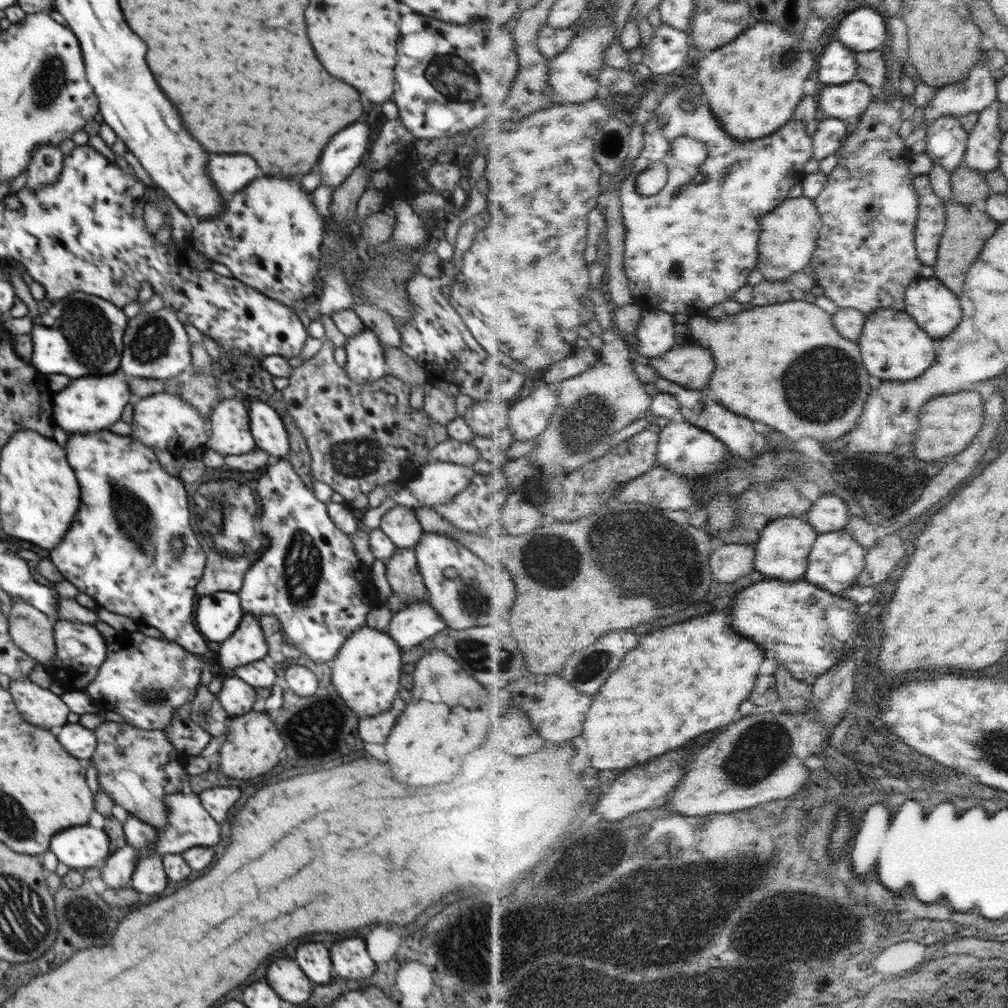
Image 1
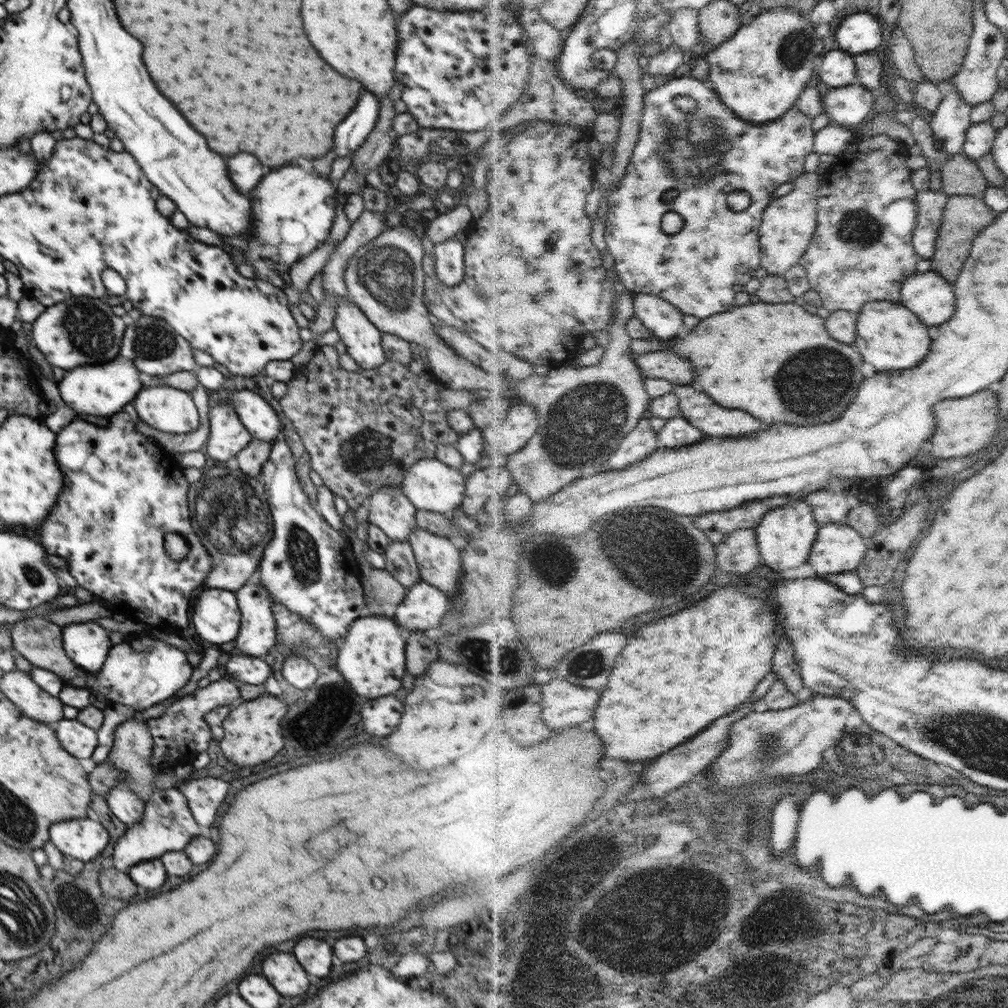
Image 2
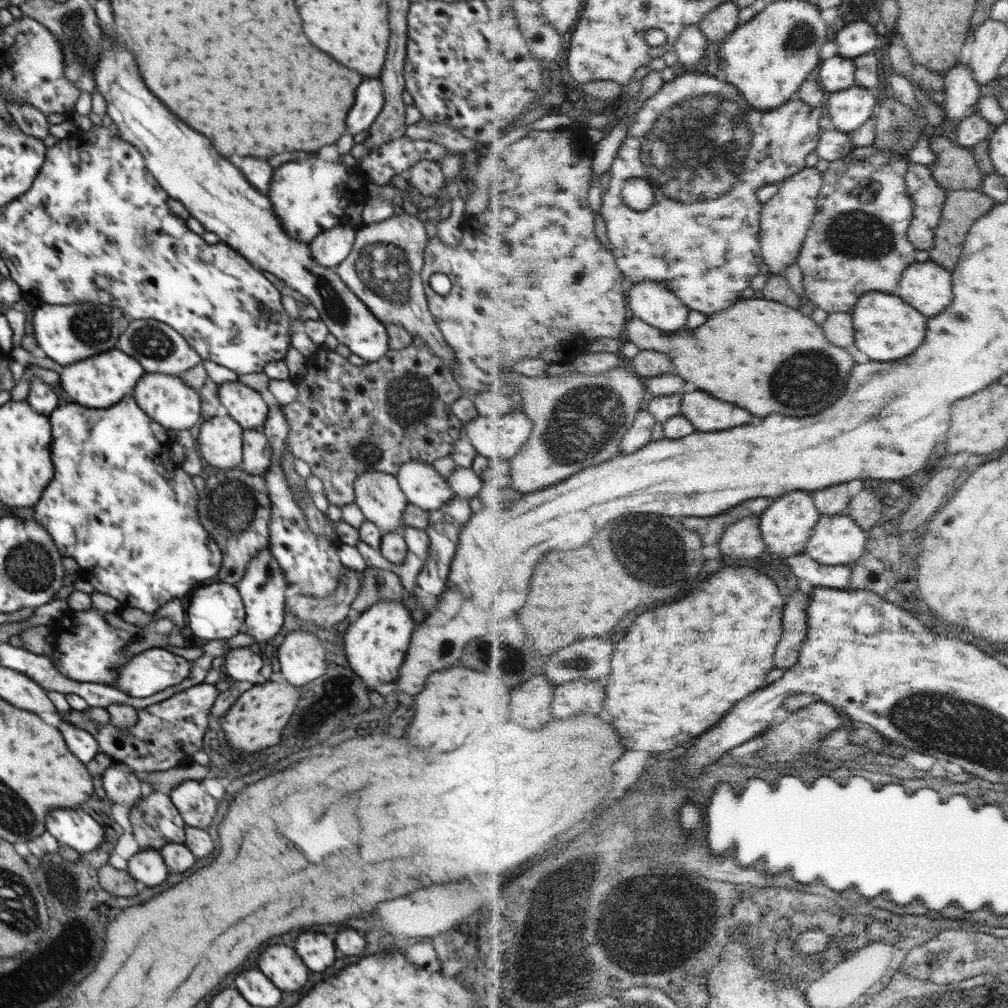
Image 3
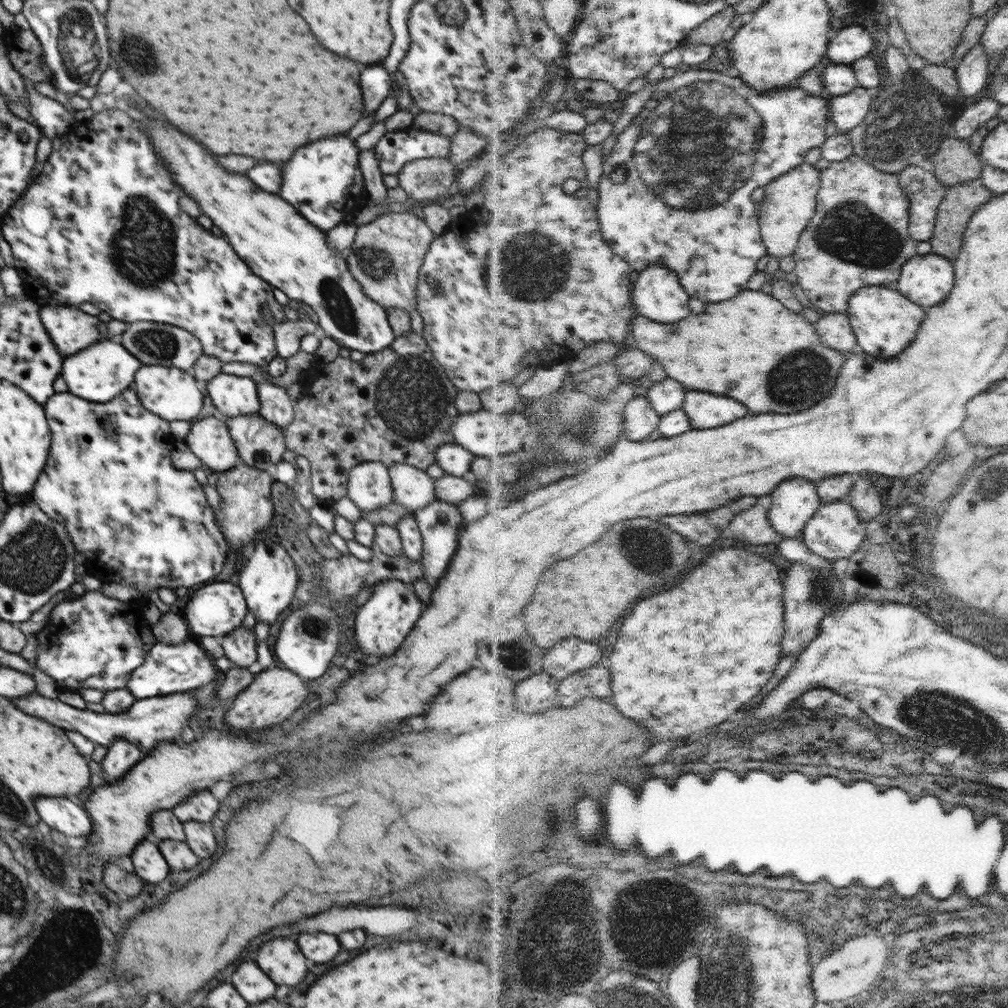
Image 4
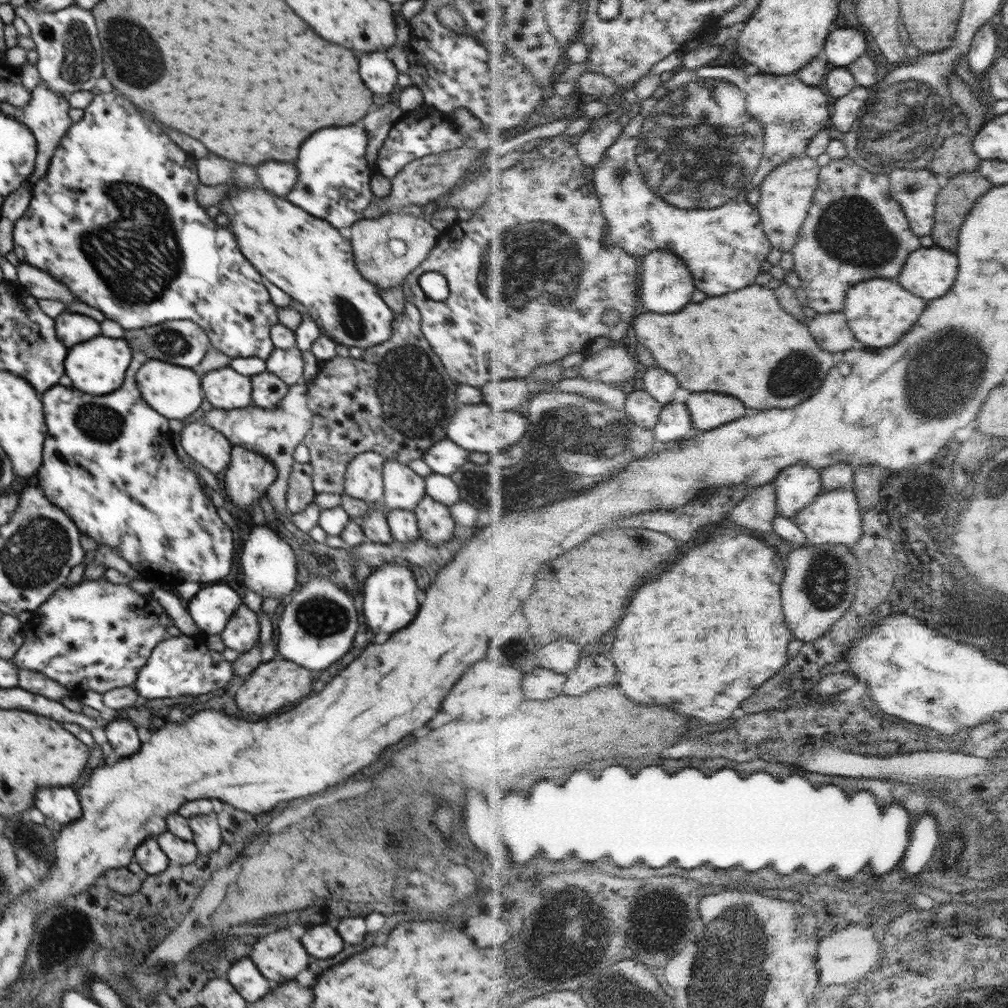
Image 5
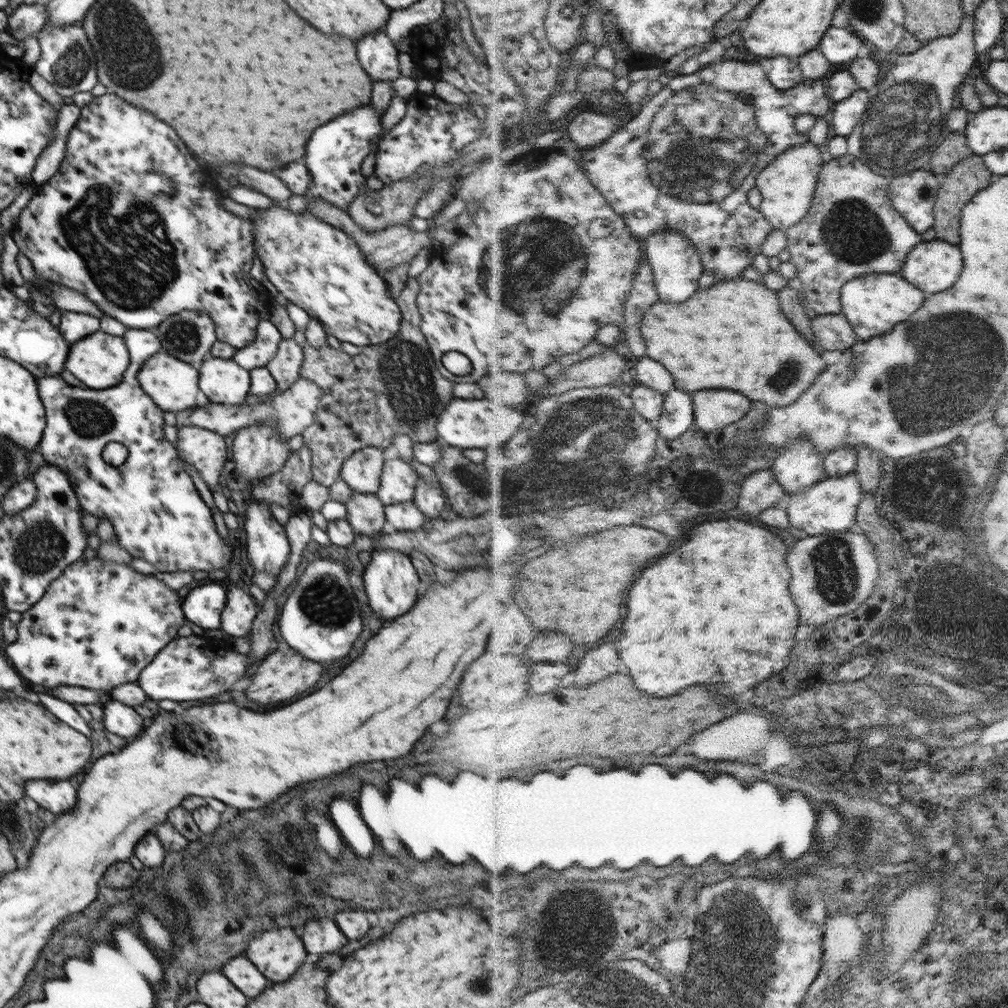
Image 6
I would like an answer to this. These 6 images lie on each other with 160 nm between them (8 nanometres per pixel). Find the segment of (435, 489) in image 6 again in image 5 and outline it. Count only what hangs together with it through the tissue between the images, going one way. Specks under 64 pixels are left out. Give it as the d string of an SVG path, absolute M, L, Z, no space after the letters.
M424 497L414 510L417 516L419 535L429 544L438 546L448 542L454 535L454 529L458 528L449 507L441 502Z

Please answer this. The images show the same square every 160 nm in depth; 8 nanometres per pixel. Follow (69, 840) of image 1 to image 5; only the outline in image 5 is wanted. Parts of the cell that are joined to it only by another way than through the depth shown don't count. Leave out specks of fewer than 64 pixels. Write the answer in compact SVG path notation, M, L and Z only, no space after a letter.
M72 788L38 790L36 808L46 816L47 820L56 820L63 826L82 816L79 796L76 796Z

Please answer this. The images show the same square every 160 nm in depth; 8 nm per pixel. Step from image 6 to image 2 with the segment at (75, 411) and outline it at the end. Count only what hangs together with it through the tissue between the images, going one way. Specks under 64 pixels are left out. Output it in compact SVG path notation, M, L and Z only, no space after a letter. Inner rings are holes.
M126 404L124 410L108 419L108 426L96 426L75 418L56 435L54 456L64 485L57 504L38 532L41 545L47 554L64 558L78 586L86 588L112 610L130 608L136 612L139 621L170 633L174 632L172 626L186 630L190 620L190 596L204 584L212 569L211 556L192 529L188 509L189 484L182 470L178 472L173 454L136 430L135 422L139 416L132 404ZM170 532L182 535L190 546L182 560L172 560L164 548L164 534Z

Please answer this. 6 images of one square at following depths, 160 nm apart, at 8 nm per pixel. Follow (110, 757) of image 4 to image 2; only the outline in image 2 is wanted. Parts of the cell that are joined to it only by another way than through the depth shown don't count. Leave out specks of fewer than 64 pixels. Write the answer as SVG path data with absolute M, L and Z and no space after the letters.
M125 785L115 786L106 800L114 816L117 816L127 827L142 820L145 803Z

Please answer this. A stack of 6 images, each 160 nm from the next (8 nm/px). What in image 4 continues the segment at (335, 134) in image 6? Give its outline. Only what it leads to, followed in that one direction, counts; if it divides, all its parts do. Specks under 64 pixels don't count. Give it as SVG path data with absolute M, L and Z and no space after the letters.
M334 136L312 142L294 152L282 168L280 198L291 204L310 224L329 231L344 224L344 218L367 205L365 178L359 167L360 150L349 136Z

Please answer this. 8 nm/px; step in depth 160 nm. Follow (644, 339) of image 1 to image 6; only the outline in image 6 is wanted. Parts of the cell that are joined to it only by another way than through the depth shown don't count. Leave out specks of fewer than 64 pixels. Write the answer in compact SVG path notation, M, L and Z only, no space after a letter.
M663 230L655 232L646 241L647 256L649 262L654 266L654 275L661 300L666 302L686 302L690 300L698 288L700 288L700 278L706 272L702 255L693 244L689 236L679 230Z

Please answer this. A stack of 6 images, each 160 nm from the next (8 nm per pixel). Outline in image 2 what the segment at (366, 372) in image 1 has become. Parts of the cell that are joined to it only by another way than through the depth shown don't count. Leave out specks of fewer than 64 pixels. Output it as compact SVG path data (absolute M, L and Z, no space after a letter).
M337 298L335 302L335 319L334 326L341 338L341 341L346 345L347 353L356 361L356 364L361 369L378 369L381 364L387 361L384 349L381 345L381 330L368 320L368 317L354 304L351 299L343 300Z

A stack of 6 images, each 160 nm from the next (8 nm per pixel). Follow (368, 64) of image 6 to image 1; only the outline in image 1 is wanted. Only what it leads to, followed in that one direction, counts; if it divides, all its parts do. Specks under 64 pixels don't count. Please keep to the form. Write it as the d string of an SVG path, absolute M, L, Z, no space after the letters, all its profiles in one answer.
M354 122L354 126L348 126L328 142L318 162L320 186L336 189L350 176L361 164L360 158L370 140L368 134L366 122Z

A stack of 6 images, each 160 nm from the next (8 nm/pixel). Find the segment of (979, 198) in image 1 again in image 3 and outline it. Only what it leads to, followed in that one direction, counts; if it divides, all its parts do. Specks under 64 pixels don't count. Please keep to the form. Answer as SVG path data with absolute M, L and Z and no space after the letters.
M937 133L930 137L930 146L935 156L938 156L936 163L933 165L937 182L948 191L979 189L983 181L984 172L976 164L972 148L955 145L953 140L953 138L950 139L948 136Z

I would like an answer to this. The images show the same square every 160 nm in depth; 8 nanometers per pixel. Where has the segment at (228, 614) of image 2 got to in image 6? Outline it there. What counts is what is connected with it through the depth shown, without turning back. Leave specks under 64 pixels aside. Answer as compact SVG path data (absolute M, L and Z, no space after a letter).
M206 582L206 586L191 586L184 604L181 603L185 618L202 629L221 628L222 611L226 606L224 589L224 586L210 582Z

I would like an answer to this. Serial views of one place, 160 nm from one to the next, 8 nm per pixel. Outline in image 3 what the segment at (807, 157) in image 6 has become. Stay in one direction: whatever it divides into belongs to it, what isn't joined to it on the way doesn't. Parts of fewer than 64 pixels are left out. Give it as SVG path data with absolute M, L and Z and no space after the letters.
M806 167L780 184L779 192L765 203L761 230L761 243L765 262L771 274L786 274L801 257L809 230L818 216L818 201L825 186L825 175L816 167Z

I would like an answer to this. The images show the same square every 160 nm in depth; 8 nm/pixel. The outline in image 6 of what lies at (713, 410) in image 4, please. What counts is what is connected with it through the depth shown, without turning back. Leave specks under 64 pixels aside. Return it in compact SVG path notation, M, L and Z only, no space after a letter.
M699 390L694 402L696 424L706 432L740 422L752 410L752 400L736 390Z

